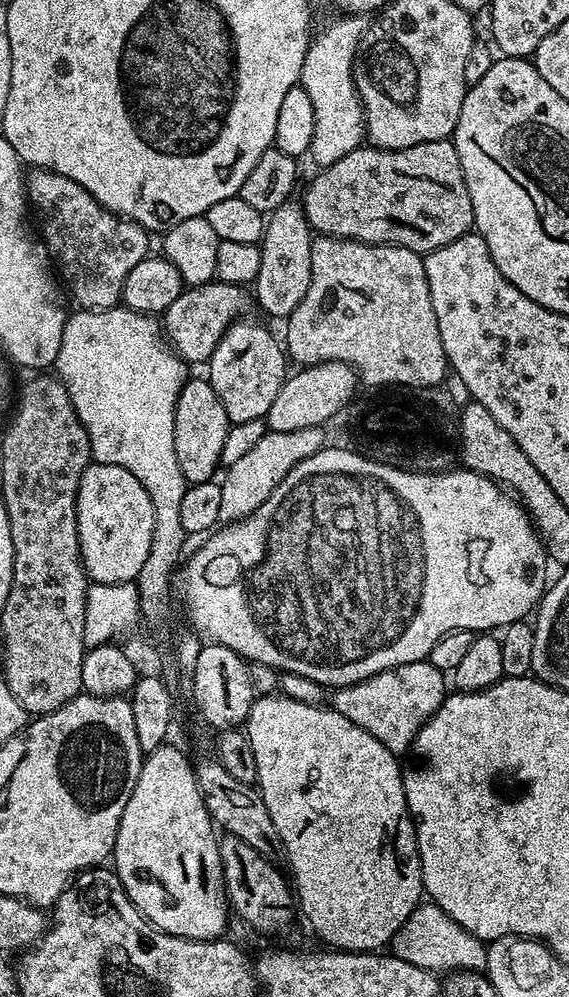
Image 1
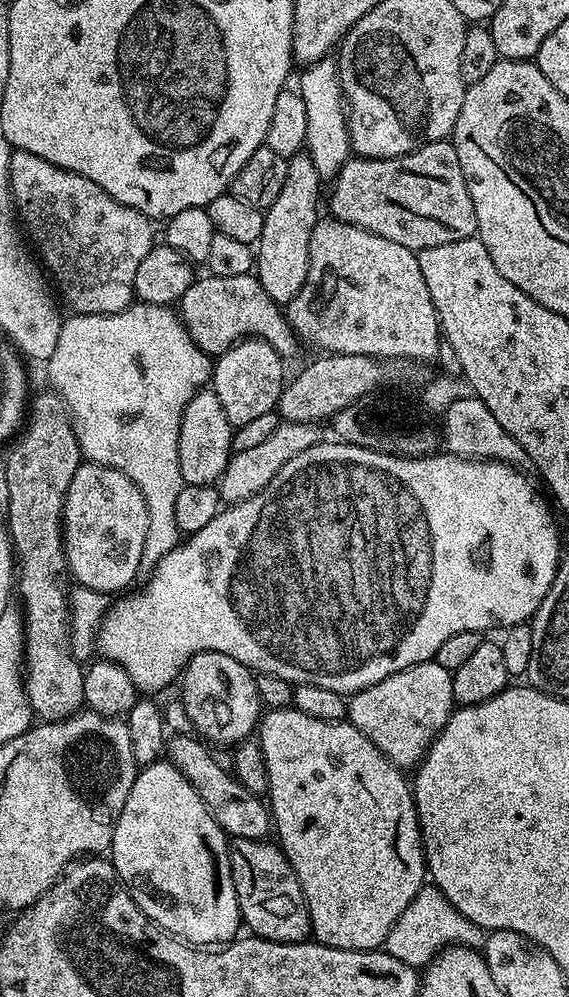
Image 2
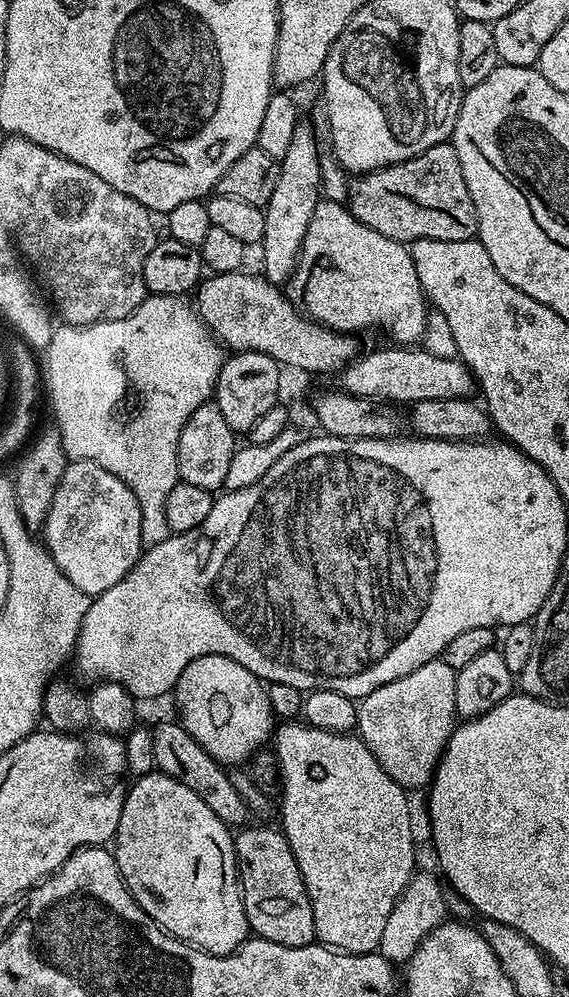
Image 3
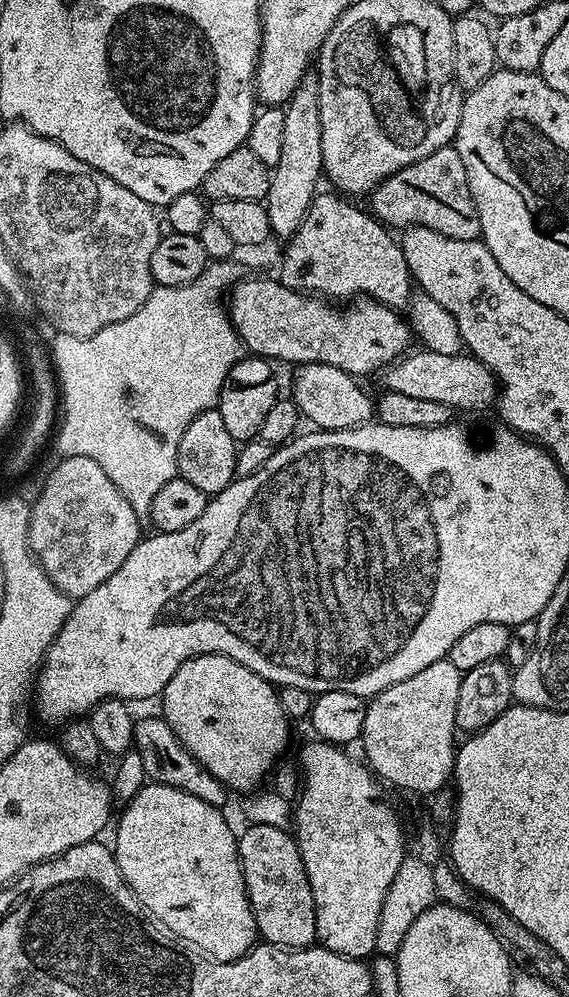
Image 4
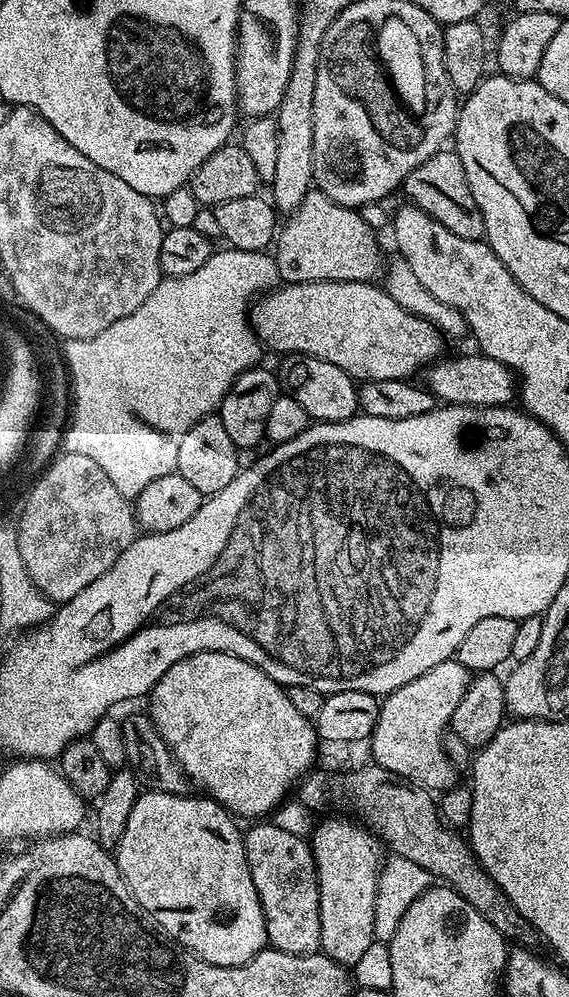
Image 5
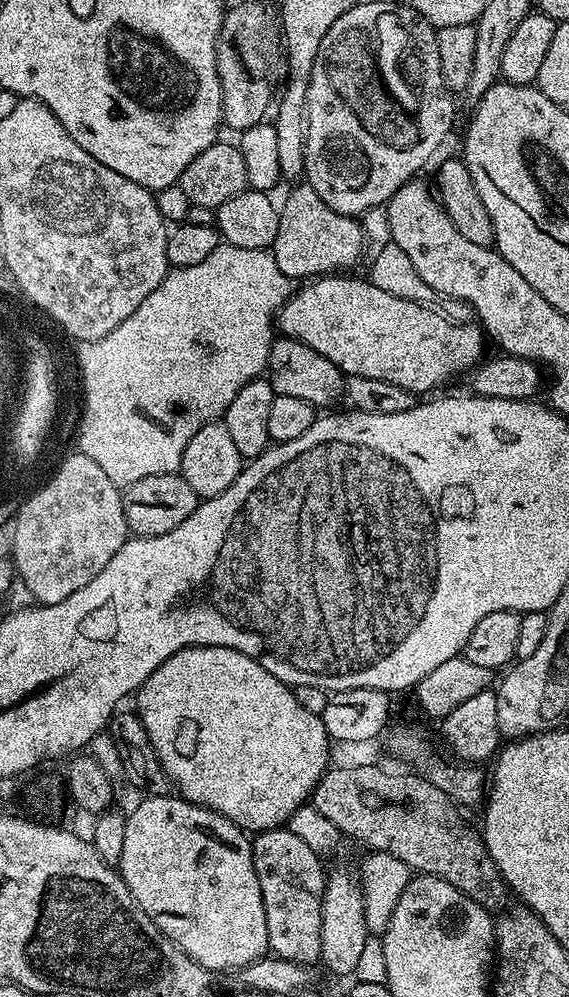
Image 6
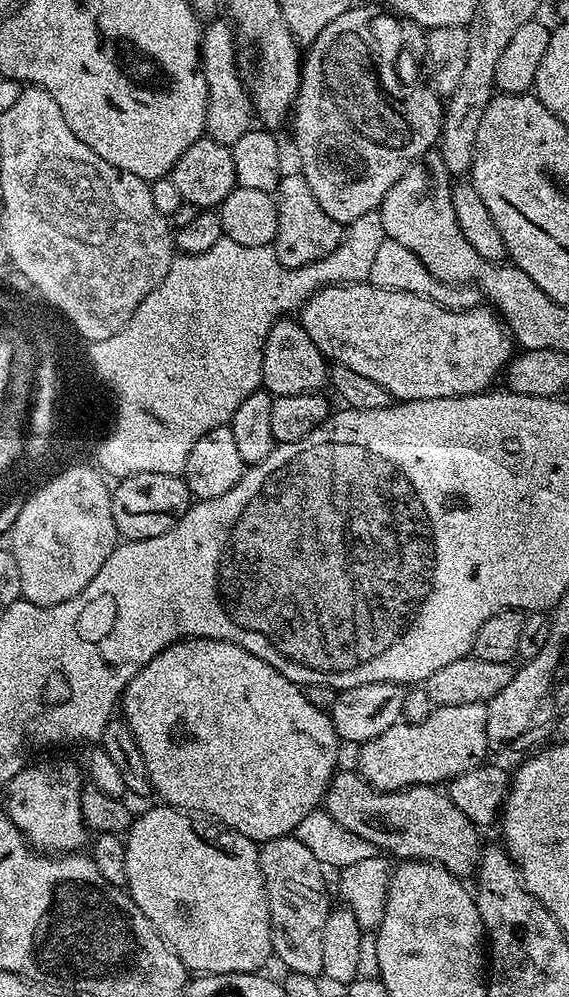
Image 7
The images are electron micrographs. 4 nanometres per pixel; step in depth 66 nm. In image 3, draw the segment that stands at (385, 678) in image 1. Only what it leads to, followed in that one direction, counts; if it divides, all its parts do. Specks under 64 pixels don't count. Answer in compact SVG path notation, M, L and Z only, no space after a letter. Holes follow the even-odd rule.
M442 658L426 662L426 666L418 666L418 670L410 670L402 678L394 682L386 682L386 686L378 686L370 694L359 701L356 710L356 728L365 746L378 758L382 770L394 778L404 789L423 789L431 785L432 776L440 765L444 747L452 737L452 730L458 723L456 714L456 674L457 669L446 666Z

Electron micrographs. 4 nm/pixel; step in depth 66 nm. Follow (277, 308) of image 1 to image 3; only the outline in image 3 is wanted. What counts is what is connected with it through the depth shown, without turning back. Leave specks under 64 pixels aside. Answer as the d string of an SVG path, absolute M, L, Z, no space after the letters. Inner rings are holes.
M301 122L294 130L292 140L286 154L278 162L278 186L274 186L274 194L270 194L270 202L264 205L266 218L266 234L262 241L264 248L264 269L262 275L277 286L287 285L292 279L296 263L302 250L302 238L306 238L306 226L310 226L310 217L314 215L314 206L322 199L320 182L321 145L316 145L316 132Z

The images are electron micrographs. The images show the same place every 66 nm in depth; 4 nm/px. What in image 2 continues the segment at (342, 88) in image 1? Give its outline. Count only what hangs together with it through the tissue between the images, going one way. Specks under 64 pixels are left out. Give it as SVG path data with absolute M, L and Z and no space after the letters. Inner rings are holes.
M325 58L316 64L309 64L303 69L300 76L298 91L302 102L306 102L306 138L304 148L310 162L314 162L314 170L318 170L321 181L331 182L342 170L342 166L353 155L352 143L348 137L348 118L346 115L346 105L344 94L340 90L340 72L336 68L335 59Z

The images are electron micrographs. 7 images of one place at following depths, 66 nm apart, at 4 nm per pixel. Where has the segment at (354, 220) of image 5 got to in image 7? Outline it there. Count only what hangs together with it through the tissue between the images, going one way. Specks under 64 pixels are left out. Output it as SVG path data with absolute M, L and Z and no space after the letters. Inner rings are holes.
M285 171L280 177L280 184L274 193L278 210L278 234L274 241L276 257L282 266L297 268L310 262L318 262L318 258L326 258L340 245L344 236L345 225L340 224L322 206L318 206L318 198L314 198L314 190L310 190L310 182L300 175L299 171Z

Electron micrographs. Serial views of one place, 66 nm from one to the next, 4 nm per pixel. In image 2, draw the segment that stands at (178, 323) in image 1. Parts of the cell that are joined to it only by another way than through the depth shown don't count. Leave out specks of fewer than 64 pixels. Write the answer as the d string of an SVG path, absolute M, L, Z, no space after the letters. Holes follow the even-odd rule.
M211 274L193 279L190 290L178 302L180 320L190 338L209 358L220 356L235 346L237 340L265 340L281 358L289 358L302 348L290 326L285 309L262 290L262 282L249 274L238 278L218 278Z

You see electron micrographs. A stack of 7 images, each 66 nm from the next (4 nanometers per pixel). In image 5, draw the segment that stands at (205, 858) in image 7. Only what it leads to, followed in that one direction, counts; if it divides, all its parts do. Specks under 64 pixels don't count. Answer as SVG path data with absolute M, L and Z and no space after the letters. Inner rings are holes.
M144 790L137 796L134 806L130 810L130 818L126 818L126 830L122 830L120 843L114 849L116 865L120 868L120 873L126 882L128 891L132 893L136 903L140 905L140 910L148 913L148 917L152 919L152 923L156 925L157 929L163 932L169 940L176 941L180 947L187 948L189 952L199 956L206 963L222 966L223 968L242 967L246 962L250 962L250 958L254 958L258 953L263 952L268 944L266 918L262 914L258 890L254 890L254 878L250 878L250 866L246 862L242 828L239 828L235 823L239 824L232 813L207 795L189 794L179 796L178 794L162 794L161 792Z

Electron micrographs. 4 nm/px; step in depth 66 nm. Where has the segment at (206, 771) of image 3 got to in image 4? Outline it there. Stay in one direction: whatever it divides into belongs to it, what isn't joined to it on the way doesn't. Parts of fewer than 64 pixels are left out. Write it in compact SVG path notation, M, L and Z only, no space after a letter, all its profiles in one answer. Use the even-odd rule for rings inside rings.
M147 715L139 717L134 726L132 743L135 752L142 754L142 766L146 766L146 774L151 783L174 786L174 790L194 794L194 798L202 798L202 802L217 806L223 805L223 800L230 796L229 789L222 782L218 782L218 778L214 778L214 774L206 770L206 766L199 764L194 754L186 750L186 746L182 746L174 730L163 718Z

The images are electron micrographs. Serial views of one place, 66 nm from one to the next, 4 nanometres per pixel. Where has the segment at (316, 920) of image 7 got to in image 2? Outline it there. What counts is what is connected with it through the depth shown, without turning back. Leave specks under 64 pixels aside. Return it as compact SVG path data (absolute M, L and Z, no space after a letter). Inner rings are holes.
M235 838L228 845L230 870L243 927L248 928L251 935L260 936L264 940L283 944L307 941L312 923L308 917L306 898L302 894L298 874L294 874L279 843L268 843L267 839Z

